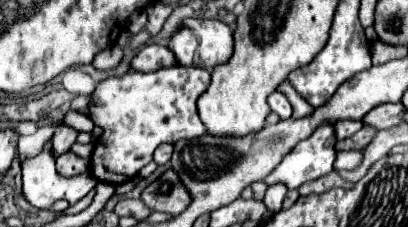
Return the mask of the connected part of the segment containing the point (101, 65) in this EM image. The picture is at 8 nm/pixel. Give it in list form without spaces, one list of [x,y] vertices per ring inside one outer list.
[[[114,44],[112,48],[108,48],[108,50],[104,50],[104,52],[100,52],[96,58],[94,58],[94,66],[98,68],[98,70],[106,70],[106,68],[114,68],[118,62],[120,62],[120,58],[124,55],[123,50],[119,47],[118,44]]]

